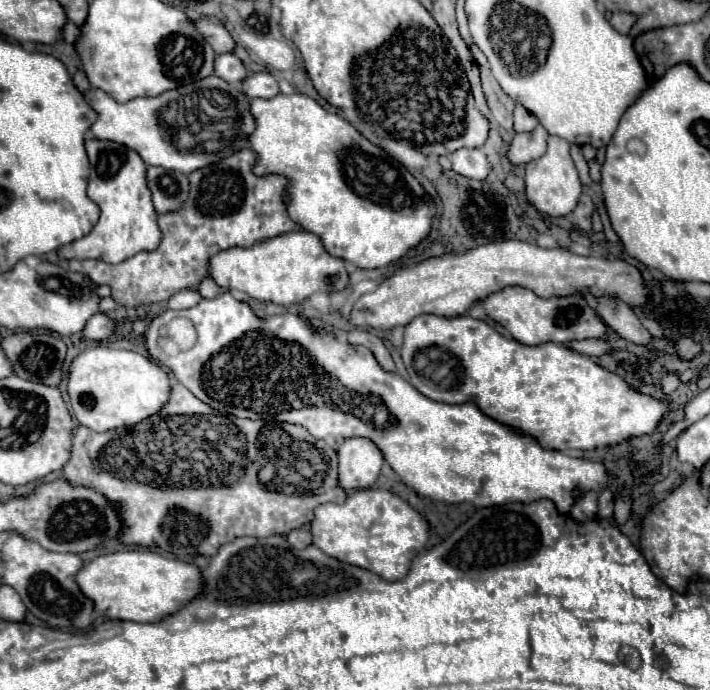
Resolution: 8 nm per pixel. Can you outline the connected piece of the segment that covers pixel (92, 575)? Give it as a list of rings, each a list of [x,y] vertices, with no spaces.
[[[126,550],[96,556],[76,574],[78,588],[94,602],[94,610],[112,620],[156,622],[194,600],[202,588],[194,564],[164,558],[150,550]]]

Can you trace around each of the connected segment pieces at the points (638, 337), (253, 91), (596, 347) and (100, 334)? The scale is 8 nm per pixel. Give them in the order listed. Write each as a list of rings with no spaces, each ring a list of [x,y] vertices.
[[[600,298],[598,300],[598,314],[622,338],[626,338],[638,346],[646,346],[646,348],[652,346],[652,334],[642,326],[638,316],[622,300]]]
[[[266,70],[246,76],[240,82],[240,90],[248,98],[272,98],[272,96],[276,96],[280,92],[278,84],[276,84],[276,78]]]
[[[572,340],[572,342],[566,342],[564,346],[576,350],[576,352],[582,352],[586,356],[602,356],[610,350],[610,346],[602,340]]]
[[[98,312],[98,314],[94,314],[94,316],[86,322],[86,326],[84,326],[84,330],[82,330],[82,338],[86,338],[86,340],[104,340],[104,338],[108,338],[114,330],[116,330],[116,324],[114,324],[106,314]]]

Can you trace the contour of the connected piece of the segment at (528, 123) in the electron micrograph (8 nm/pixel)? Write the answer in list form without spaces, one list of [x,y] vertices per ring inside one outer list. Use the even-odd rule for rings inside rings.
[[[524,106],[514,108],[514,130],[516,132],[528,132],[528,130],[534,130],[536,126],[538,126],[538,120],[534,118],[534,114],[530,114]]]

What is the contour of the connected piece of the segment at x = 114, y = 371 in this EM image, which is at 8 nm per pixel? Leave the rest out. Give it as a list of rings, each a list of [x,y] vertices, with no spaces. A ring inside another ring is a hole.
[[[92,346],[80,352],[68,370],[68,396],[74,418],[92,428],[106,432],[122,426],[138,424],[156,414],[170,394],[170,376],[148,356],[130,350],[114,350],[108,346]]]

